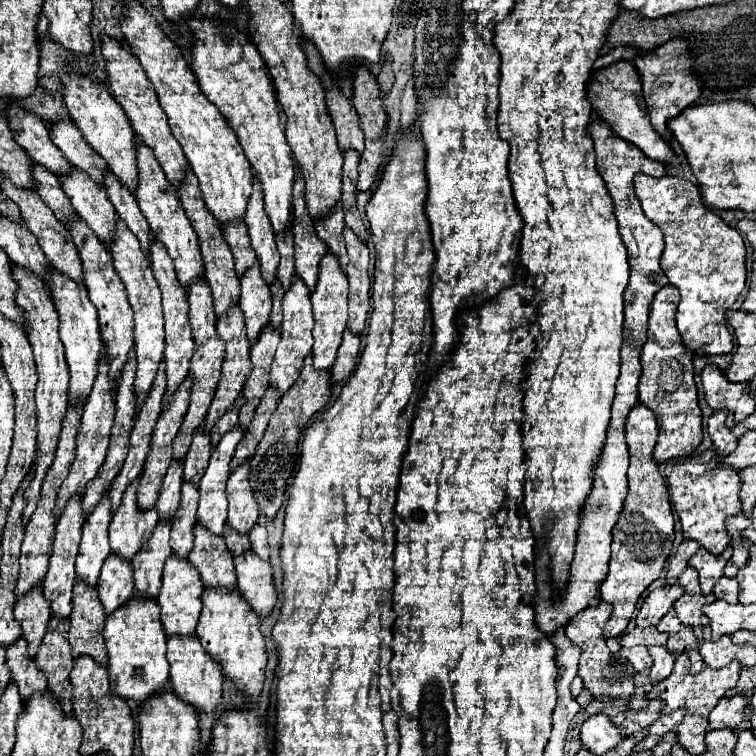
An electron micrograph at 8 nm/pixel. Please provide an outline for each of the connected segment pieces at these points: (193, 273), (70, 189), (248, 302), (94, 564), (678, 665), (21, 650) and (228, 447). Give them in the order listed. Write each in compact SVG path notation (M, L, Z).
M135 137L135 149L137 149L137 171L139 171L139 185L135 189L135 197L137 197L139 209L145 215L155 239L159 239L167 247L167 253L171 255L173 263L175 263L177 277L179 277L181 285L187 289L195 279L199 279L203 275L203 259L199 253L197 233L193 231L191 221L187 219L187 215L181 207L177 189L167 181L159 161L155 159L153 151L149 147L145 147L141 137Z
M71 167L67 175L57 175L57 177L61 181L65 195L75 207L77 215L89 223L89 227L97 233L97 237L105 245L111 245L111 237L113 237L111 231L115 229L117 213L111 201L107 199L103 185L89 179L89 175L85 175L85 171L77 167Z
M257 261L245 271L245 275L241 275L239 305L247 321L247 337L251 343L255 343L261 329L269 323L269 313L271 313L269 285L261 277L261 269Z
M107 489L99 505L93 509L93 513L83 525L83 541L77 555L77 577L81 577L91 587L97 585L101 565L111 553L107 537L109 523L111 523L111 501Z
M681 653L675 659L673 673L667 679L663 679L661 683L653 685L653 689L649 693L649 699L661 699L665 703L661 713L669 713L669 711L679 709L679 707L683 707L687 711L683 721L677 725L675 735L677 735L677 743L685 751L689 751L691 755L705 753L705 733L709 731L709 713L719 703L719 699L725 697L725 691L737 687L739 671L741 671L741 665L739 663L731 663L729 667L723 667L723 669L705 667L701 673L691 675L689 673L689 657L685 653Z
M23 637L7 647L7 665L11 671L11 679L19 685L23 701L29 699L33 693L43 693L47 689L47 679L29 657L27 641Z
M235 425L229 433L223 435L219 445L215 447L209 467L199 481L199 511L197 519L201 525L205 525L211 533L221 535L225 521L227 521L227 495L225 495L225 485L231 473L231 459L235 453L237 443L243 439L243 427Z

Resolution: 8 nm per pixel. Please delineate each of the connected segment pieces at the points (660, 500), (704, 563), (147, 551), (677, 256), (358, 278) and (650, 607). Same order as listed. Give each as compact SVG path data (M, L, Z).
M637 403L627 417L625 435L631 457L631 465L627 471L629 495L625 499L621 517L613 527L613 553L609 563L609 575L601 583L601 599L613 605L613 613L603 627L605 637L621 637L625 633L639 597L661 575L675 539L675 521L669 505L669 493L653 459L653 449L659 435L655 413L643 403Z
M703 547L689 559L689 565L695 567L699 571L699 583L701 583L701 591L705 595L709 595L717 583L719 577L723 577L723 569L727 565L731 557L731 547L727 547L721 555L711 555L709 551L705 551Z
M159 521L153 529L153 535L141 551L131 559L135 569L135 589L143 597L157 597L157 591L161 589L161 571L165 559L171 555L169 547L169 529L171 521Z
M645 173L635 175L635 195L643 207L647 219L651 219L665 237L665 251L661 255L661 269L667 275L669 283L675 285L681 293L681 301L677 307L677 329L683 337L683 343L691 351L699 351L705 355L727 355L733 351L733 339L727 329L727 311L739 297L745 287L745 243L733 227L729 227L717 213L707 209L699 197L699 189L695 183L681 177L651 177Z
M345 227L343 239L349 253L349 265L347 265L347 277L349 277L349 329L355 335L361 335L365 327L365 319L369 313L369 249L363 241L357 239L357 235Z
M679 583L665 585L649 593L643 601L643 607L635 619L637 627L657 627L661 617L673 607L673 603L683 595L683 587Z

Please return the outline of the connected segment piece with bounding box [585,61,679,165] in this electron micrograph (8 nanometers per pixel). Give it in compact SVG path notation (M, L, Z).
M617 61L611 63L603 69L593 71L589 83L587 83L587 101L595 109L595 113L607 123L607 127L621 139L637 145L647 157L669 163L669 165L679 165L677 155L673 149L655 133L655 129L649 123L649 113L645 111L645 101L641 95L641 79L637 75L637 69L631 61Z

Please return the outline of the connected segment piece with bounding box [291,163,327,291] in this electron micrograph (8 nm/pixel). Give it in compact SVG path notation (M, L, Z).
M295 163L295 185L293 185L293 215L291 215L291 231L295 237L295 271L307 283L309 291L313 291L319 273L319 261L327 253L325 241L317 237L313 227L313 219L307 213L303 199L303 175Z

